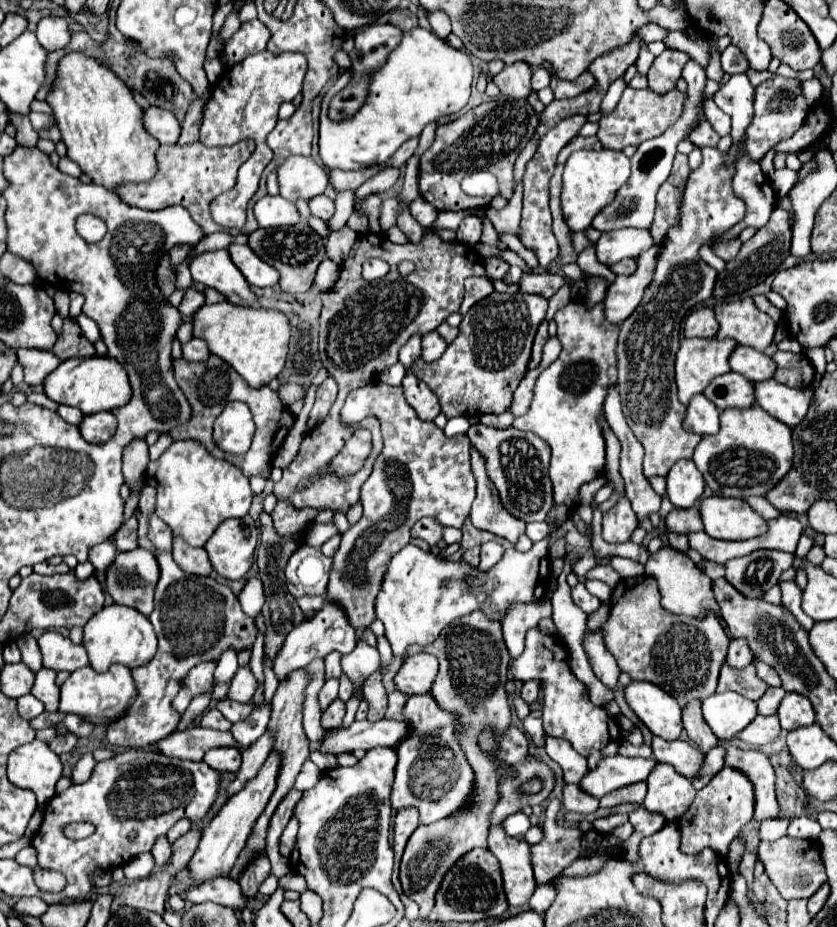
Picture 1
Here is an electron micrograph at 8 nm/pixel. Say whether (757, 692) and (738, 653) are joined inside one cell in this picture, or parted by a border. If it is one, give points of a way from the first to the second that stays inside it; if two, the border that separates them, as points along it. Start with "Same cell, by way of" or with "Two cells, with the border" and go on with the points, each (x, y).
Two cells, with the border (725, 664), (729, 668), (735, 670), (745, 669), (748, 668), (748, 665), (753, 664)

